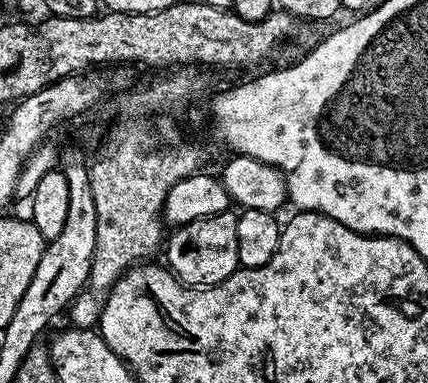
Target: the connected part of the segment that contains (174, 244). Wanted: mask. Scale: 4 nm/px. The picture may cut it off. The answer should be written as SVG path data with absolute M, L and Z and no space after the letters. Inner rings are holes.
M230 211L211 215L203 219L195 219L186 225L176 226L173 234L168 234L167 249L169 245L168 268L177 276L178 281L185 282L190 287L204 287L207 285L218 285L223 279L230 277L238 269L237 264L237 218L236 212Z

